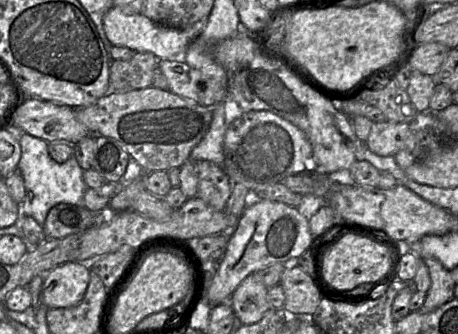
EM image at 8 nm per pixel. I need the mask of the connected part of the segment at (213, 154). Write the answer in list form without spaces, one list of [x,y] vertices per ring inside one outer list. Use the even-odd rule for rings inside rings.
[[[224,101],[212,108],[212,121],[201,141],[192,149],[189,160],[212,161],[223,168],[223,141],[226,132]]]

